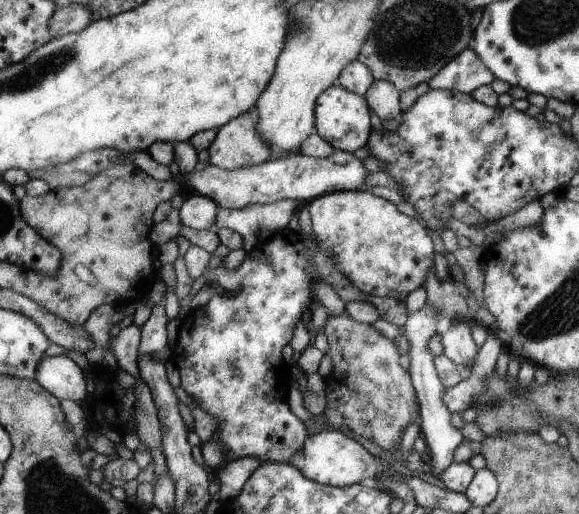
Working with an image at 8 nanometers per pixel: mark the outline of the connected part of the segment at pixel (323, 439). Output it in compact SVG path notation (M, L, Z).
M330 428L322 429L307 437L302 454L304 456L303 475L313 481L333 487L361 483L366 478L378 480L383 477L386 470L382 460L364 449L358 441Z

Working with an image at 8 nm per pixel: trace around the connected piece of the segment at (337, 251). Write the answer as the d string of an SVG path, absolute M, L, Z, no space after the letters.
M364 187L358 191L326 193L306 206L319 248L327 252L331 261L338 264L339 271L362 293L396 299L399 295L407 296L420 286L425 288L428 273L435 268L432 232L427 231L416 219L398 211L394 203L369 193Z

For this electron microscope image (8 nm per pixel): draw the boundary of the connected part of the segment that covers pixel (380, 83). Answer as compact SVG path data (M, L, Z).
M375 79L365 94L369 106L383 121L401 115L400 91L389 80Z

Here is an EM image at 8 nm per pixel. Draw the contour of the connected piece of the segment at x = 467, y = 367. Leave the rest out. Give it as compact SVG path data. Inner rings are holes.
M452 321L448 332L441 334L443 355L456 364L464 379L470 376L471 368L480 354L470 326L468 321Z

